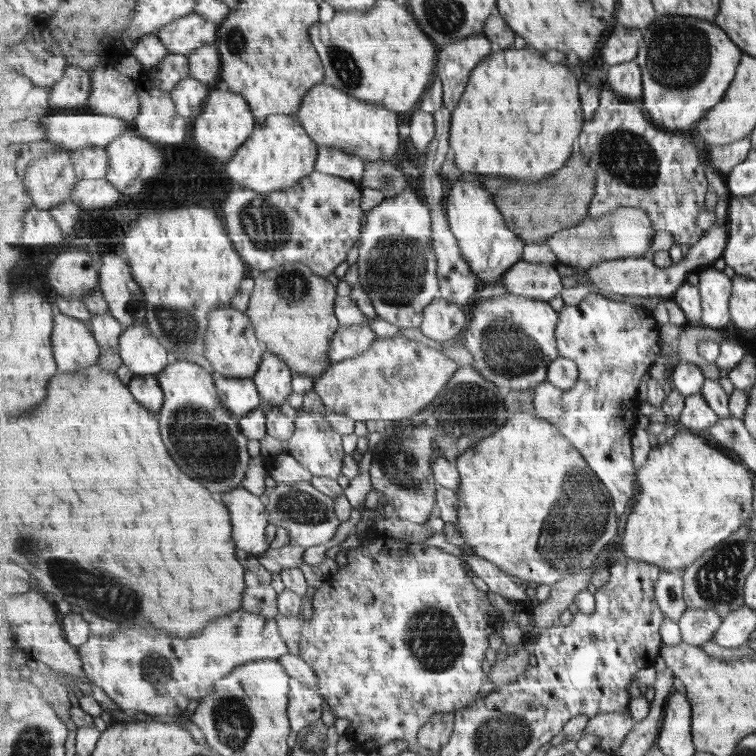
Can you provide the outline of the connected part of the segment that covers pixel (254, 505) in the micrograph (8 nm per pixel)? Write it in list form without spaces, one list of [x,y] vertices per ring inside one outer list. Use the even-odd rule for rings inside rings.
[[[237,487],[219,496],[227,508],[233,524],[233,538],[238,548],[257,556],[269,549],[265,528],[270,525],[265,499],[248,489]]]

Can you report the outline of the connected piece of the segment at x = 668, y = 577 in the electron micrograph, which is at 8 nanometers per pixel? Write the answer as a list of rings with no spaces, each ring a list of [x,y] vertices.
[[[662,571],[656,585],[656,599],[664,616],[680,620],[688,609],[685,601],[684,576],[679,576],[676,572]]]

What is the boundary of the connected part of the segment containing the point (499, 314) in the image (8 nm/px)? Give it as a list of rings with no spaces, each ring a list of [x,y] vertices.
[[[507,293],[479,299],[476,303],[473,301],[473,304],[468,308],[468,313],[470,320],[467,329],[465,329],[464,345],[473,356],[473,365],[483,378],[495,382],[503,391],[508,389],[535,390],[539,384],[547,380],[549,364],[560,355],[556,336],[560,313],[555,312],[551,308],[551,304],[548,304],[547,301]]]

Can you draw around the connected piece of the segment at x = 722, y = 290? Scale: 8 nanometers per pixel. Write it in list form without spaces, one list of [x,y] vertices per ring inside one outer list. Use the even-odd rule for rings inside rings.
[[[711,266],[700,271],[700,294],[702,298],[703,317],[698,324],[712,329],[724,329],[725,326],[732,324],[732,312],[730,310],[730,300],[733,296],[733,279],[728,270],[717,270]]]

